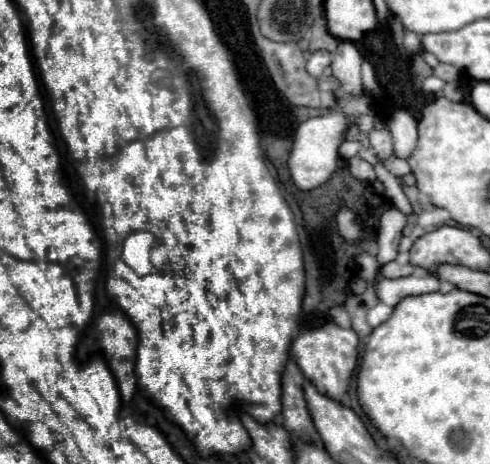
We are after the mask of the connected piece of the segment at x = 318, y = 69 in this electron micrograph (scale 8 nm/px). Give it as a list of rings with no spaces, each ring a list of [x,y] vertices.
[[[315,51],[315,53],[311,53],[311,57],[307,61],[307,71],[313,77],[321,77],[323,69],[329,65],[331,65],[331,53],[329,51]]]

